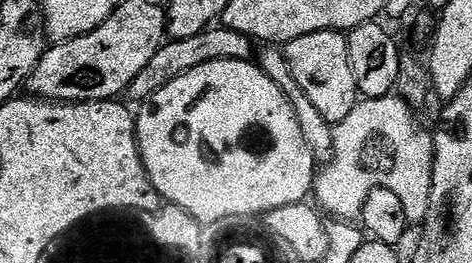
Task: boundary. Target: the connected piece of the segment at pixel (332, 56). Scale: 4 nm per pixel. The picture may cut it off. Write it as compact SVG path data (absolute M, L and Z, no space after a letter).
M340 30L311 32L307 36L299 36L299 40L284 43L283 49L287 64L291 64L291 76L295 76L299 88L303 88L303 92L309 97L311 104L315 104L319 116L323 116L323 120L327 120L330 124L347 120L351 108L355 108L359 101L357 85L355 84L355 72L351 72L348 37Z

